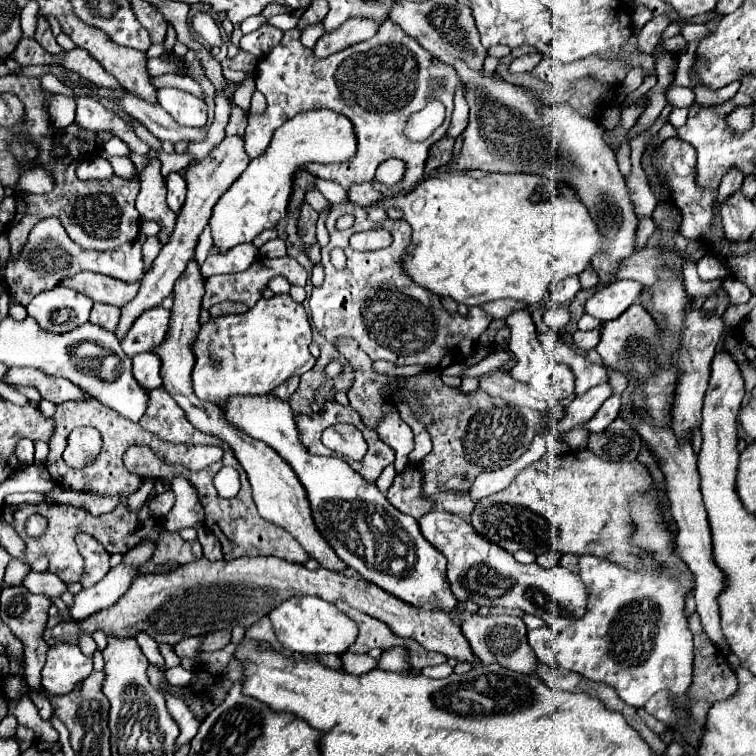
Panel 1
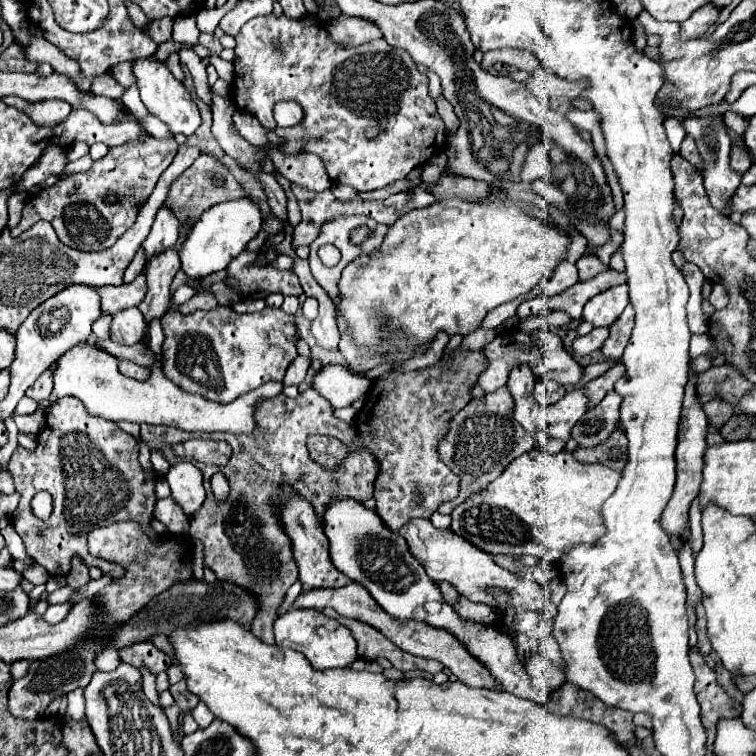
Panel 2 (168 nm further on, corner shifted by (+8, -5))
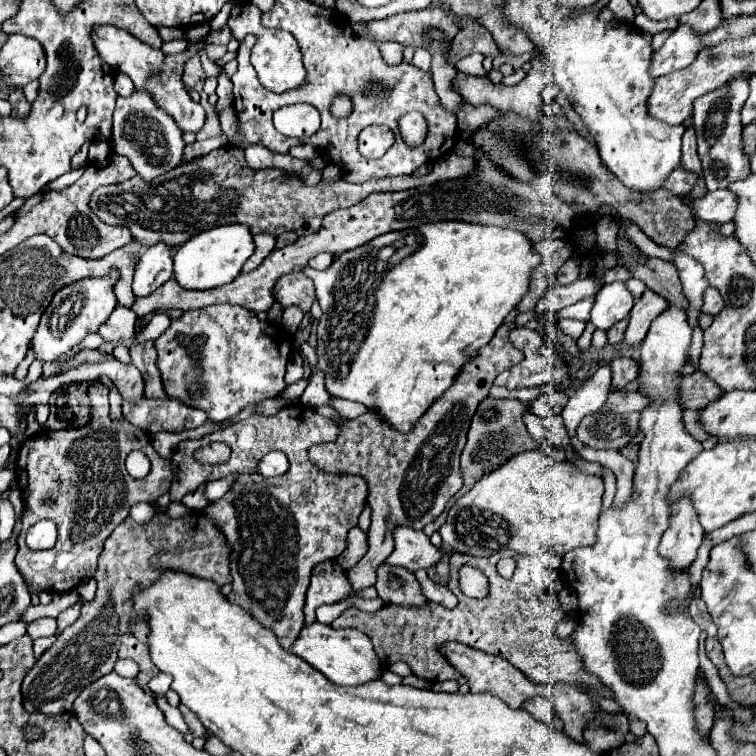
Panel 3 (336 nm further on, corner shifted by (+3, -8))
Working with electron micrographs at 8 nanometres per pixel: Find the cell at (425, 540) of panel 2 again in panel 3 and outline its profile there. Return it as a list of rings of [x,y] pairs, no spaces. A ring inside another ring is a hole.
[[[394,526],[394,544],[394,556],[388,556],[386,564],[402,566],[410,572],[430,568],[442,556],[442,550],[434,548],[422,530],[414,530],[410,526]]]

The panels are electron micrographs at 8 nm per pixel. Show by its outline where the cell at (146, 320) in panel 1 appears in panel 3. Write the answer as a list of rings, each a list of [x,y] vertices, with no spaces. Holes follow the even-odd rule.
[[[116,308],[110,314],[110,318],[98,328],[98,334],[106,342],[130,340],[136,336],[136,322],[138,322],[138,316],[130,308]]]

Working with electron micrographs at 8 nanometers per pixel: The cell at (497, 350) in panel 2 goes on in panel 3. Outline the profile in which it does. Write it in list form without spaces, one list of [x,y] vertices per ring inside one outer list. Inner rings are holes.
[[[514,328],[510,332],[510,342],[524,354],[524,360],[504,372],[494,380],[494,386],[506,386],[510,390],[560,384],[568,376],[566,364],[556,352],[548,348],[542,336],[528,328]]]

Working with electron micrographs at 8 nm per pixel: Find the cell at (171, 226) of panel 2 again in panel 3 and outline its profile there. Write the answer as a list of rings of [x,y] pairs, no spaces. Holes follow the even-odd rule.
[[[166,244],[150,246],[138,260],[132,292],[136,298],[150,296],[156,288],[172,278],[172,248]]]

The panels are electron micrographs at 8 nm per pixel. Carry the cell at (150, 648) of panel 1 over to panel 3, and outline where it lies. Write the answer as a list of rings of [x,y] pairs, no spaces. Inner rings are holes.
[[[156,698],[156,704],[158,704],[160,710],[164,712],[164,718],[166,718],[166,722],[168,722],[172,728],[176,728],[176,730],[182,732],[182,734],[188,734],[188,726],[186,726],[186,722],[184,722],[184,718],[182,718],[182,714],[180,714],[178,708],[172,708],[172,706],[166,702],[166,698]]]

